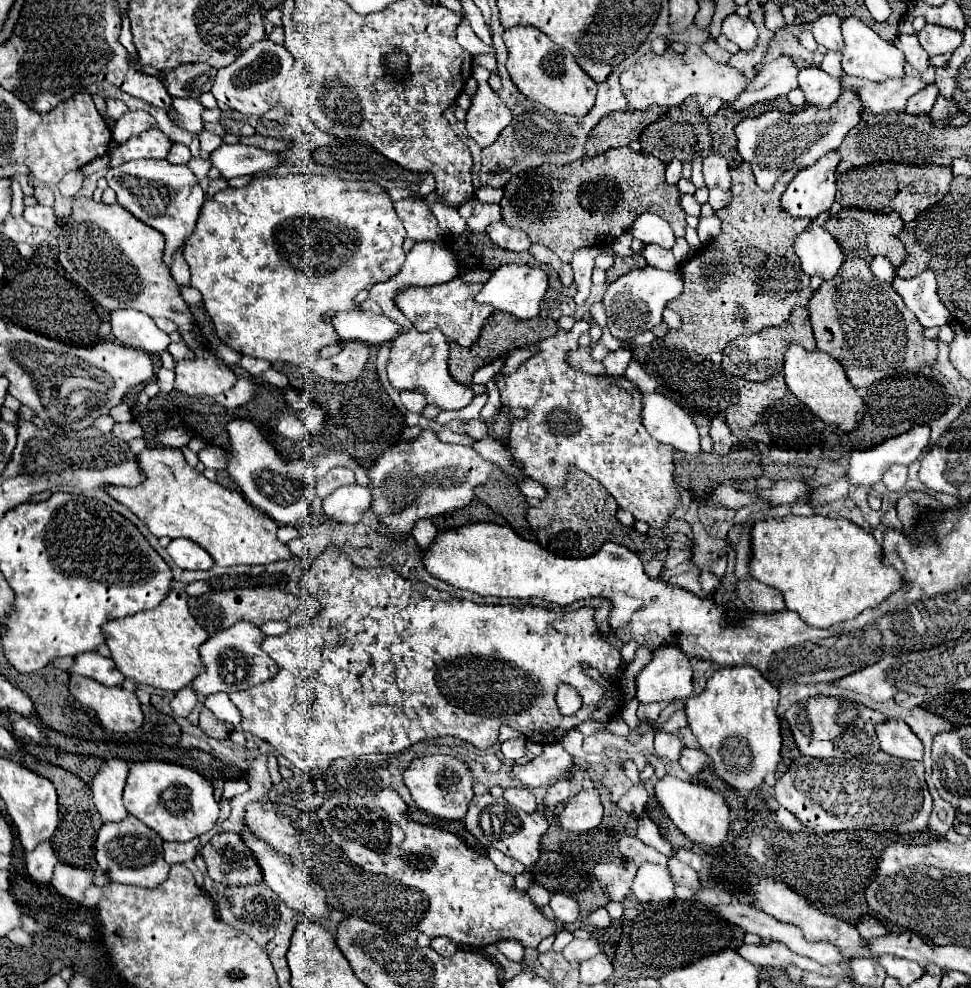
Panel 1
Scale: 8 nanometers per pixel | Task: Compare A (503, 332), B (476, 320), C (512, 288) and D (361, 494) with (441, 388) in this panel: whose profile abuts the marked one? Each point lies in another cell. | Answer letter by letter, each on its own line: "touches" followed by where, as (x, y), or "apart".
A: touches (449, 372)
B: touches (431, 330)
C: apart
D: apart

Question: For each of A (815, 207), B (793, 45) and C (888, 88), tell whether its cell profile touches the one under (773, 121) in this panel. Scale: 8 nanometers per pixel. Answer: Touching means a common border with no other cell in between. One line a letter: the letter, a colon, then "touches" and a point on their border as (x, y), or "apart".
A: touches (818, 158)
B: apart
C: touches (858, 94)

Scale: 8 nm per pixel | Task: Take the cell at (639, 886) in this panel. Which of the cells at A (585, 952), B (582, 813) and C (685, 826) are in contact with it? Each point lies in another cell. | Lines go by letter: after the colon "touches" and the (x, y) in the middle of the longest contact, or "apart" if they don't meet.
A: apart
B: apart
C: apart

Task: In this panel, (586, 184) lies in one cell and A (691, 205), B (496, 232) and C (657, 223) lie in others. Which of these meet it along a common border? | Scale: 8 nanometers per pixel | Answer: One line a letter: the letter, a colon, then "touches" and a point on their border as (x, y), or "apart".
A: touches (681, 206)
B: touches (519, 229)
C: touches (654, 212)

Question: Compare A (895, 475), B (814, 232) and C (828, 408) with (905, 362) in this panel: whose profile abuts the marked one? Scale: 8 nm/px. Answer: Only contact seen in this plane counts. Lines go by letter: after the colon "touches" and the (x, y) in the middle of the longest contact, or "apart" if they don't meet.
A: apart
B: touches (838, 272)
C: touches (840, 364)

